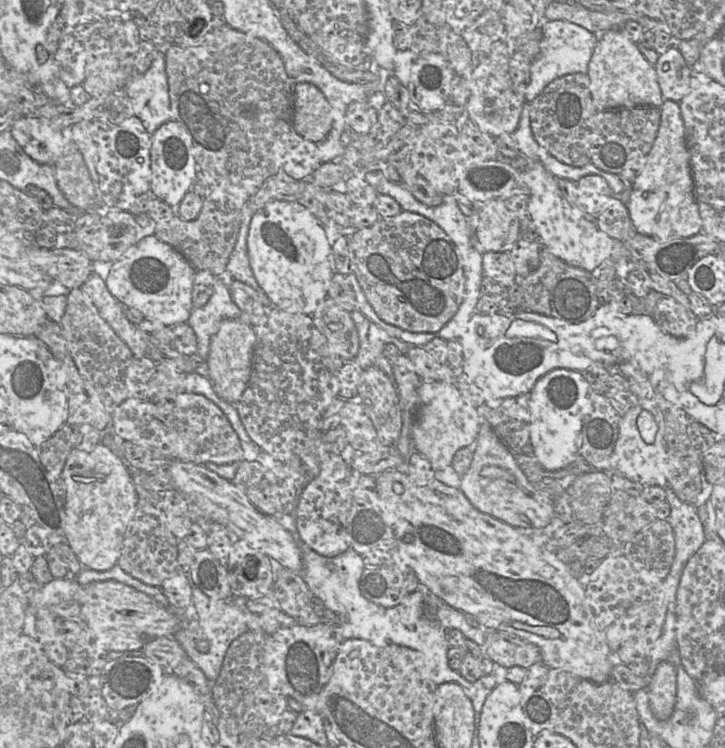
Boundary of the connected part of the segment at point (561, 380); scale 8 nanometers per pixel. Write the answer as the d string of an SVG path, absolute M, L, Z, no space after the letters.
M555 368L539 378L529 392L530 439L534 456L549 471L573 465L581 446L584 417L590 412L590 387L582 372Z

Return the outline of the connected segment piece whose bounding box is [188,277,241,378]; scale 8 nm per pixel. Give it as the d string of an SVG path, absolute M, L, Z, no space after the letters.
M227 277L215 279L214 291L208 302L201 307L193 308L188 324L197 337L197 352L203 362L196 368L196 372L204 377L209 376L207 357L212 338L217 333L220 323L224 319L238 319L241 310L234 303Z

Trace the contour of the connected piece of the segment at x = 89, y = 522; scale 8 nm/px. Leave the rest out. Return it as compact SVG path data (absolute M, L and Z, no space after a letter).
M99 443L90 450L73 448L61 473L66 486L63 539L83 568L106 571L117 564L122 541L132 520L137 492L124 458Z

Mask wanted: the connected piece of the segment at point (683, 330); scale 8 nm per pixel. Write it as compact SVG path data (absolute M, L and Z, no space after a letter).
M667 296L659 299L651 317L662 331L676 338L686 337L697 322L693 314Z

